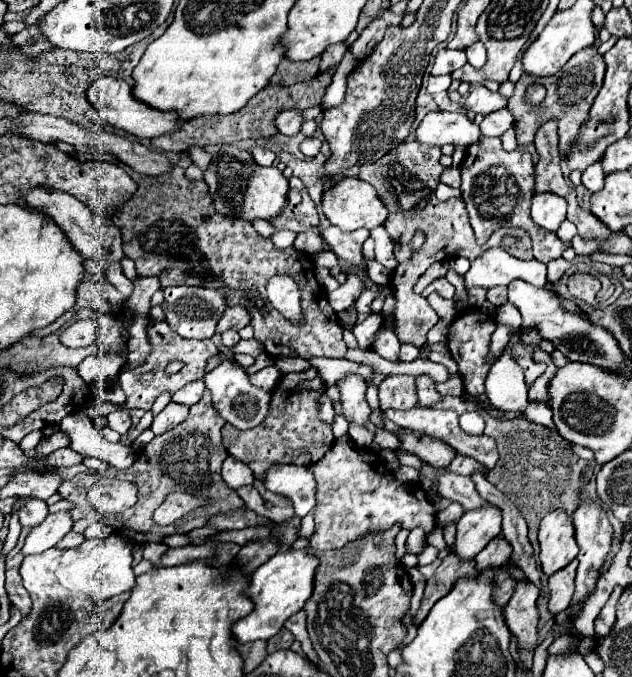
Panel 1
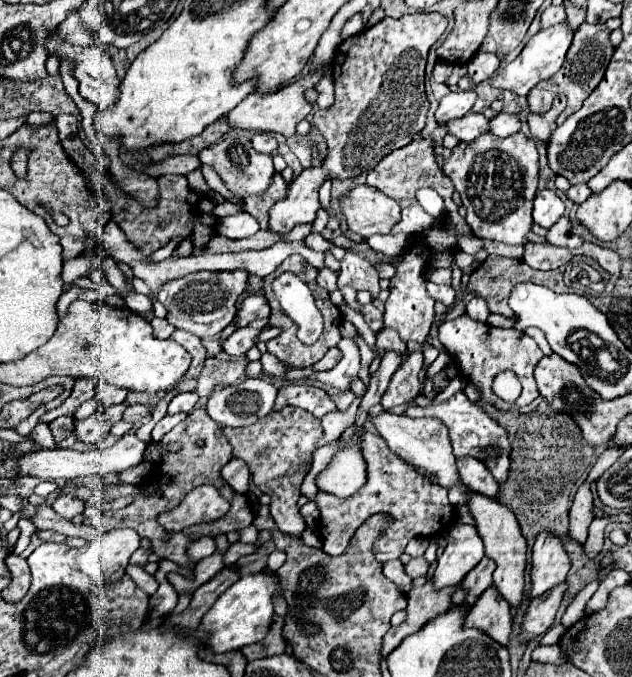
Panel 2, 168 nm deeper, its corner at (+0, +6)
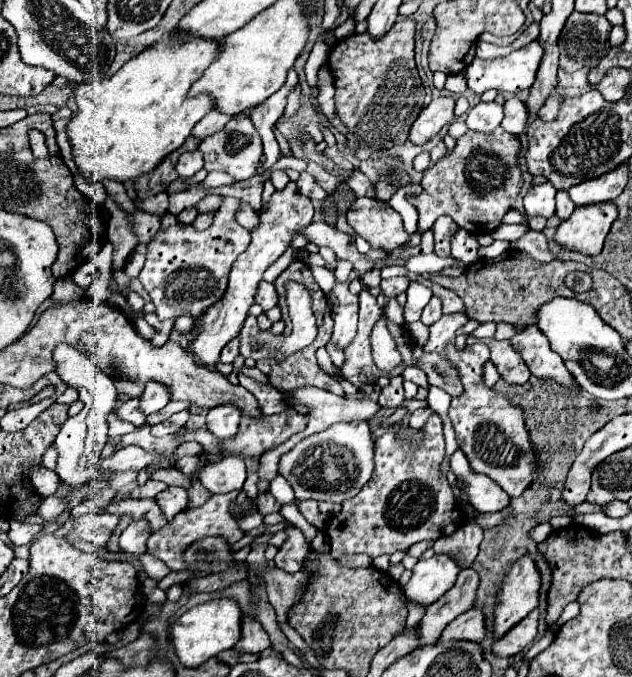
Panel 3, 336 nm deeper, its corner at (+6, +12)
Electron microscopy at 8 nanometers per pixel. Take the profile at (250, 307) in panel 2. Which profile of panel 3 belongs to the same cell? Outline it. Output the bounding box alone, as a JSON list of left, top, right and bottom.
[256,282,278,312]

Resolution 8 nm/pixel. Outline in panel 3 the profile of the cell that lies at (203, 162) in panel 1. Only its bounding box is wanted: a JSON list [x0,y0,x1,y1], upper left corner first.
[238,204,258,232]

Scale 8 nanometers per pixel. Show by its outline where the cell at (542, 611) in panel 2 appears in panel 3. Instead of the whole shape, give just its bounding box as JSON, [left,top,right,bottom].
[492,610,538,658]

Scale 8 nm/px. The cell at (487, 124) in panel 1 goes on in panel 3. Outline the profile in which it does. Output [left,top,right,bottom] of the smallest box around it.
[502,96,528,138]

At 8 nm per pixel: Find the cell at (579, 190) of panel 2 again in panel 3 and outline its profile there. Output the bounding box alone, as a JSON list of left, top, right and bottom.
[556,192,574,222]

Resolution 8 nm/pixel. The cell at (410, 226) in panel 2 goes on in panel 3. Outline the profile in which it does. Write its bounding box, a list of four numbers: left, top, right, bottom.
[414,126,522,234]

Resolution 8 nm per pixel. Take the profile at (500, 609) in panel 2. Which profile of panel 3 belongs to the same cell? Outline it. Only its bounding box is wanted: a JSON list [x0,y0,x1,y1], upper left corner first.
[440,608,486,642]

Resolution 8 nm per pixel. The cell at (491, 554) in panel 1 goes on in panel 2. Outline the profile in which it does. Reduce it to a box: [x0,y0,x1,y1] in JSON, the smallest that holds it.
[462,556,494,606]

